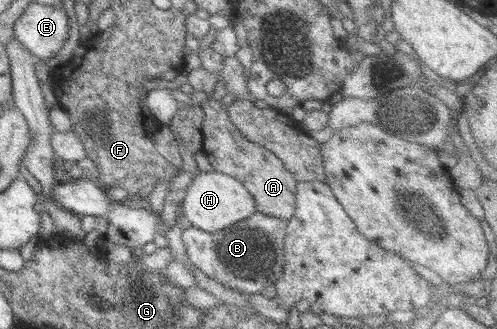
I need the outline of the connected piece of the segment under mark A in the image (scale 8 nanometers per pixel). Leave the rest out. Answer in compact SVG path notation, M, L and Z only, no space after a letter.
M208 98L200 104L203 110L203 125L199 149L204 152L213 171L225 174L241 182L252 194L256 204L256 212L289 220L295 212L296 181L293 175L271 150L263 148L245 138L231 123L229 113L223 108L221 100Z

